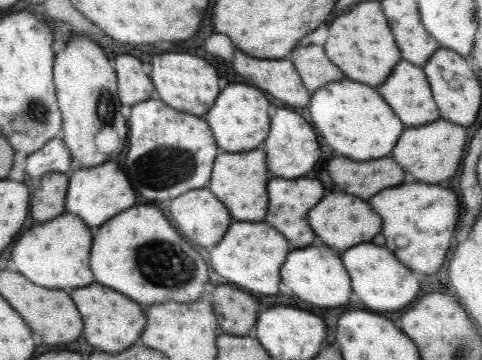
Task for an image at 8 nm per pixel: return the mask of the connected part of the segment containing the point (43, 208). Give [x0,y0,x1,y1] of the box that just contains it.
[29,172,68,221]

